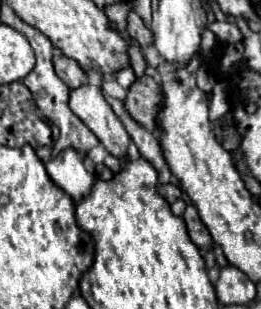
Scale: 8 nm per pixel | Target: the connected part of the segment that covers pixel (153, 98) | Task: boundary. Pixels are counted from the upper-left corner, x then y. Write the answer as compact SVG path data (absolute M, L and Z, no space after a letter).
M137 78L127 90L125 108L135 122L149 130L155 130L155 118L161 108L161 86L155 82L155 78Z

